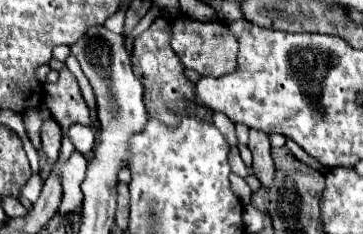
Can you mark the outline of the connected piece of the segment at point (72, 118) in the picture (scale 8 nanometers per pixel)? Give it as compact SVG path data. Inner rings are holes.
M65 66L59 70L59 80L55 84L45 84L43 104L49 108L53 120L63 130L63 144L57 160L57 164L63 164L75 150L71 140L67 138L67 130L73 124L91 124L89 108L81 96L77 78Z

